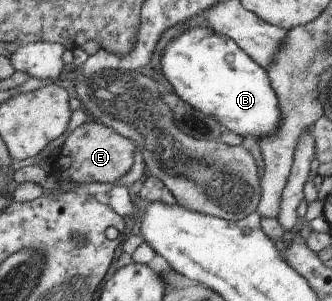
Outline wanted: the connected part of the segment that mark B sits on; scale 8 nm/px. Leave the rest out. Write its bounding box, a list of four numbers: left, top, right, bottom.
[160,26,284,141]

